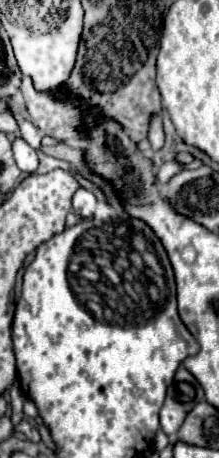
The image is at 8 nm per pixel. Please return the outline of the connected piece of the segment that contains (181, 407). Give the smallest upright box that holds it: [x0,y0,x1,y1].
[159,366,203,434]

